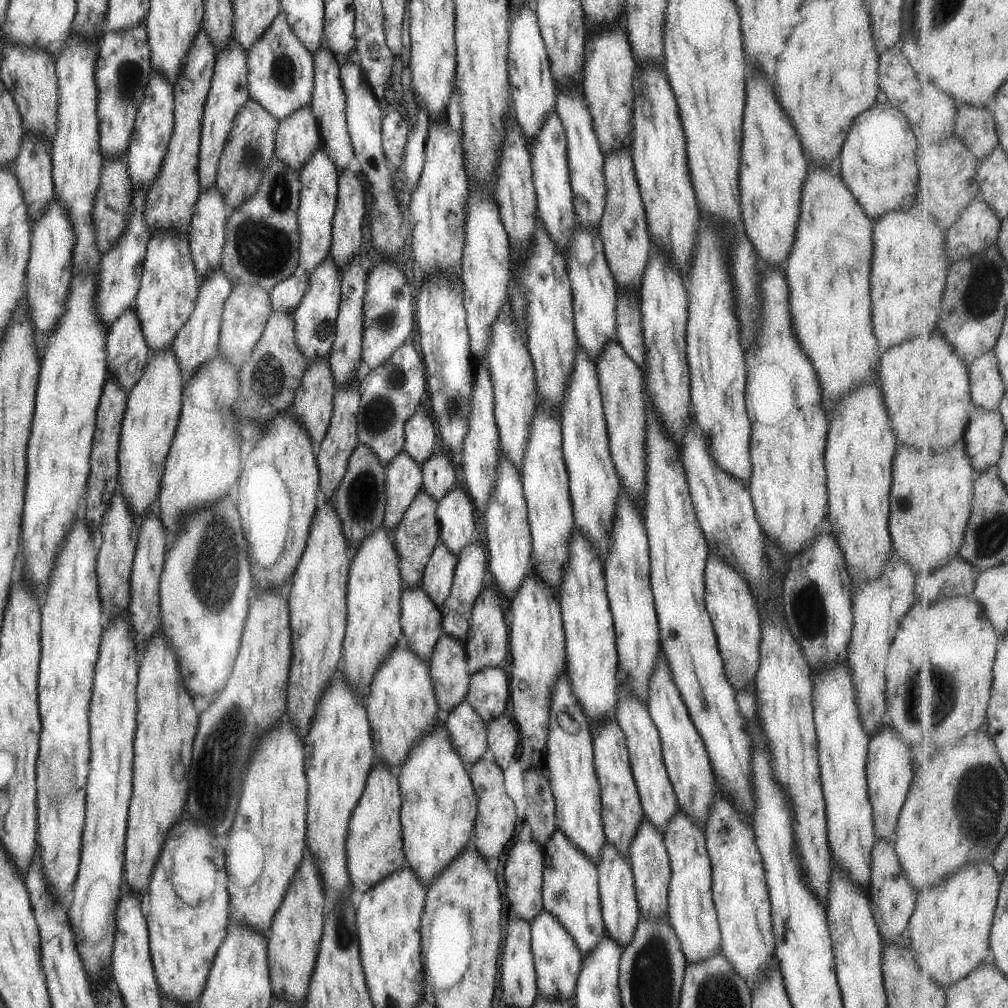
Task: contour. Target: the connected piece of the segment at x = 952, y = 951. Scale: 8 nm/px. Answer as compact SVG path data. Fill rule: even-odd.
M969 864L963 866L957 874L943 880L935 888L916 890L914 907L907 921L906 933L909 937L909 948L913 952L915 966L918 971L923 971L923 976L931 976L943 990L949 990L957 982L971 976L979 970L981 964L991 960L990 936L994 926L995 913L998 907L1002 878L995 872L992 864Z

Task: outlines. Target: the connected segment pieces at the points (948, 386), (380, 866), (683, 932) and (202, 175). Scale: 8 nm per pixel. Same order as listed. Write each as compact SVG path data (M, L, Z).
M940 331L933 333L933 336L917 336L911 338L909 342L901 342L890 346L886 351L880 351L876 374L883 388L883 400L897 442L909 444L913 448L921 448L923 452L927 452L929 448L933 448L933 452L943 452L955 446L955 442L963 434L966 435L972 413L976 409L971 396L969 372L970 369L965 366L965 361L957 356L955 348Z
M373 764L363 794L359 797L351 818L347 823L345 838L345 864L351 887L356 895L369 890L379 880L405 866L406 858L402 850L402 832L400 825L401 797L398 789L398 777L391 774L384 764Z
M677 809L669 818L663 834L670 864L670 877L667 885L667 924L673 928L685 962L703 962L715 952L720 952L720 930L712 901L711 864L705 846L704 833L693 824L693 820Z
M233 40L225 44L223 50L214 54L215 62L212 70L210 85L202 108L199 154L197 156L197 176L199 188L213 186L216 177L218 158L223 150L227 134L231 130L233 117L242 104L249 99L246 79L246 56L244 50Z

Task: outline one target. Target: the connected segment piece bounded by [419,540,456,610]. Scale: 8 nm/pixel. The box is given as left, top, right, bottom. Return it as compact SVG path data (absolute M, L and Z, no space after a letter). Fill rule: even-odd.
M438 540L423 568L419 584L419 588L427 594L427 600L431 600L437 610L441 610L441 605L449 594L455 563L455 554L451 554L445 544Z

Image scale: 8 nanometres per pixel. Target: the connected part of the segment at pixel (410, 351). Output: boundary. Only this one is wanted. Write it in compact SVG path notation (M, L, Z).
M410 339L406 340L377 368L361 378L358 384L359 406L357 418L357 444L367 446L379 462L386 466L404 445L404 424L419 407L426 390L425 371L419 352L413 348Z

